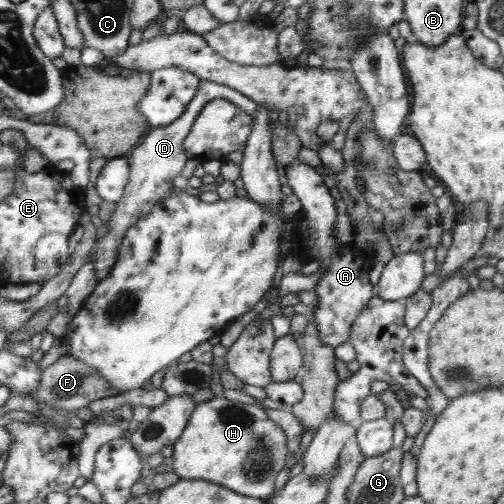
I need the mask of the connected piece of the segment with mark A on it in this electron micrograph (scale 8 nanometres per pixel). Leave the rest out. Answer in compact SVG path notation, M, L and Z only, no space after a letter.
M292 160L285 166L286 182L292 188L293 193L298 196L302 203L302 210L309 220L308 240L306 250L308 255L320 260L320 268L324 272L315 286L318 302L314 308L310 308L309 315L312 316L315 330L319 340L334 349L350 341L351 331L358 314L368 306L370 299L375 296L376 287L370 283L368 272L372 268L370 255L365 252L346 252L346 246L336 244L334 240L334 224L338 218L335 200L337 196L331 191L317 170L300 160Z

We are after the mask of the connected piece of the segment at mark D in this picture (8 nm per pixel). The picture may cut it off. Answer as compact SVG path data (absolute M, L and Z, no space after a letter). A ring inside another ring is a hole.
M202 79L202 85L200 85L198 95L190 103L190 107L184 112L184 115L168 126L156 127L150 130L145 136L144 141L130 153L129 158L130 163L132 163L132 171L130 182L124 193L125 197L118 202L118 210L108 222L109 233L100 239L97 244L96 256L98 257L96 257L96 272L98 272L98 278L101 281L112 274L112 270L120 258L120 249L128 231L145 216L154 212L154 209L163 200L170 198L177 191L176 186L174 186L174 178L186 168L188 159L190 159L190 153L188 154L190 150L185 147L185 141L190 137L194 129L194 124L196 124L198 116L202 114L202 110L212 100L216 99L228 99L251 115L255 114L259 106L253 99L244 96L244 94L238 92L238 89L232 86Z

